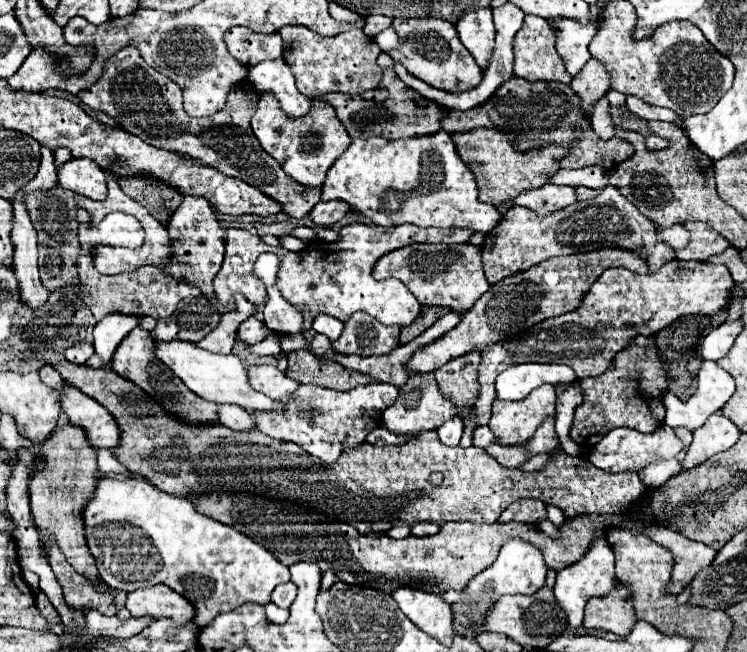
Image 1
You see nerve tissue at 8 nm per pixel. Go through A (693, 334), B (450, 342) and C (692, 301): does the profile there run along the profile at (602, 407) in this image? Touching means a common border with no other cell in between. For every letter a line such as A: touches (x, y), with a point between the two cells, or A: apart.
A: touches (662, 366)
B: apart
C: touches (609, 365)

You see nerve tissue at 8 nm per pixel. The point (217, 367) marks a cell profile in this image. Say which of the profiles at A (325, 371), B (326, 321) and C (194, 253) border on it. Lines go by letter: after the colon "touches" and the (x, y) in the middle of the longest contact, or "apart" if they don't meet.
A: apart
B: apart
C: apart

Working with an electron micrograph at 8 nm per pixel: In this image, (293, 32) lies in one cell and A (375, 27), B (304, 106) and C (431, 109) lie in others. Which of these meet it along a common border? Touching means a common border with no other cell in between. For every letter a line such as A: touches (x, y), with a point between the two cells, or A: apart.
A: touches (366, 35)
B: touches (294, 79)
C: touches (338, 92)

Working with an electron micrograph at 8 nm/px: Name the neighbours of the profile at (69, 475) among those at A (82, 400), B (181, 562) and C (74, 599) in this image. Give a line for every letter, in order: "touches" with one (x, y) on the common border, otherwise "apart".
A: touches (85, 434)
B: touches (86, 538)
C: touches (74, 568)

